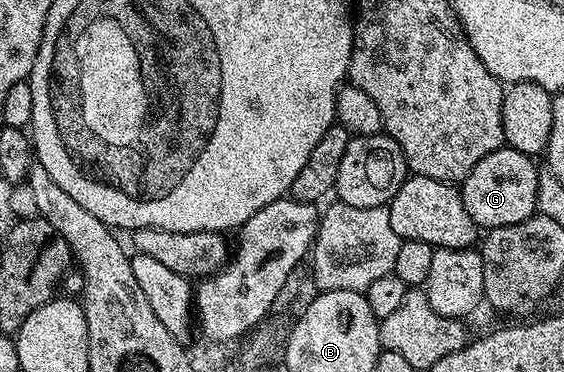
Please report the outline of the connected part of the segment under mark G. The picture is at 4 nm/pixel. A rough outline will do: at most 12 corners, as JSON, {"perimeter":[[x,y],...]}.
{"perimeter":[[506,146],[460,181],[478,229],[537,212],[534,157]]}

